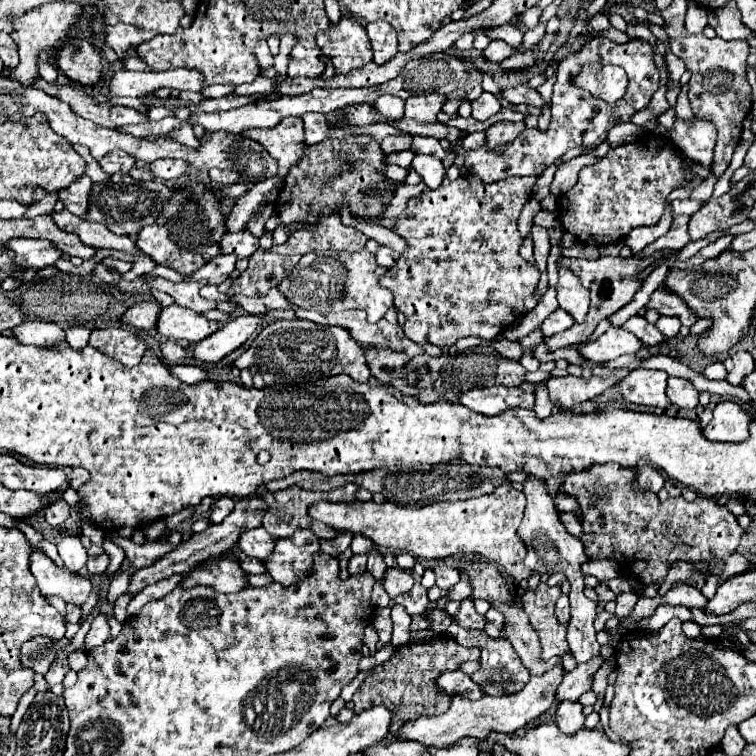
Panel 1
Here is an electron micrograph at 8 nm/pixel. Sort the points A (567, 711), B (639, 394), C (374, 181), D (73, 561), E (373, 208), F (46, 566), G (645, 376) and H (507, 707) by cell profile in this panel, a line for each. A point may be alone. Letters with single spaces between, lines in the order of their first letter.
A
B G
C E
D
F
H

